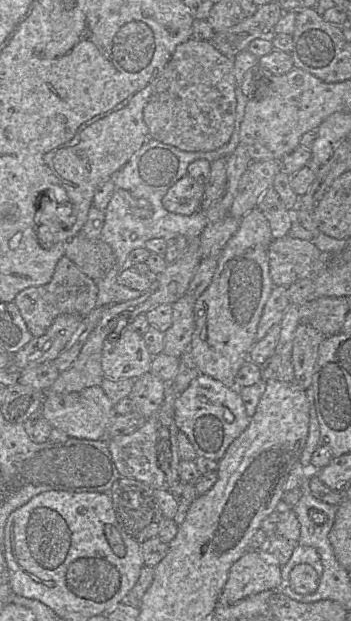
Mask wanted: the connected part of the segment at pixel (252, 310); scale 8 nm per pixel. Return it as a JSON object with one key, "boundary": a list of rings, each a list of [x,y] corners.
{"boundary":[[[253,208],[241,218],[237,231],[217,258],[217,268],[209,286],[195,302],[194,331],[189,351],[201,375],[218,380],[229,388],[236,388],[235,376],[248,360],[248,353],[256,342],[257,327],[274,288],[268,262],[268,248],[273,240],[268,220],[258,208]]]}

